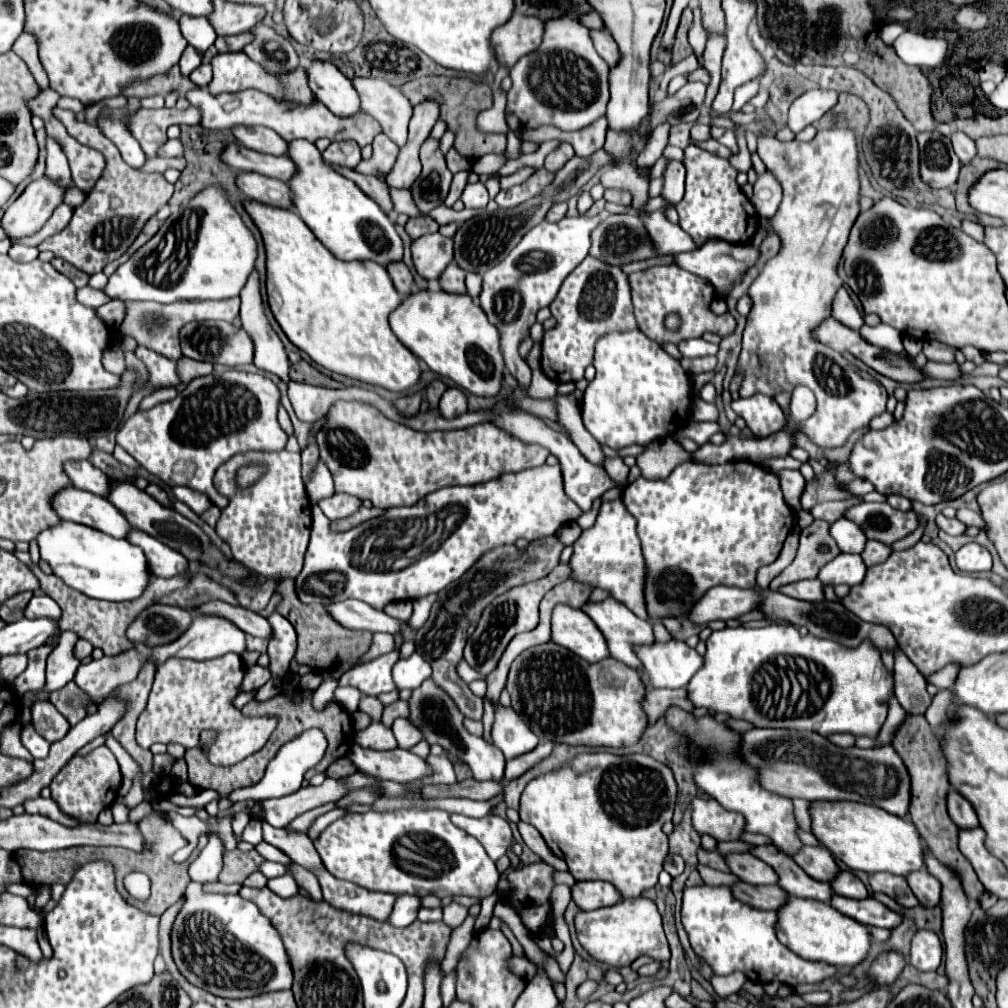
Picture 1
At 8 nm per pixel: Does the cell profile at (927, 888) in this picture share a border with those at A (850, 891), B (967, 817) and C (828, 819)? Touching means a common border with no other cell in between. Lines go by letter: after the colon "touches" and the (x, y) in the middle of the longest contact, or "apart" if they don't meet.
A: apart
B: apart
C: touches (915, 871)

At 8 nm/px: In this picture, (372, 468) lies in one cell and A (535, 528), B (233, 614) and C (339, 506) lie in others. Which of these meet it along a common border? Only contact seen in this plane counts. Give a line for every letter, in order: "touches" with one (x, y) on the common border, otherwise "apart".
A: touches (463, 485)
B: apart
C: touches (349, 494)

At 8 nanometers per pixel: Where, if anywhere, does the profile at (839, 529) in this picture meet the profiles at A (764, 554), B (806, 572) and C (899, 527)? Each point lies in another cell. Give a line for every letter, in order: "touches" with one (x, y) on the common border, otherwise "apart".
A: apart
B: touches (833, 538)
C: touches (856, 525)

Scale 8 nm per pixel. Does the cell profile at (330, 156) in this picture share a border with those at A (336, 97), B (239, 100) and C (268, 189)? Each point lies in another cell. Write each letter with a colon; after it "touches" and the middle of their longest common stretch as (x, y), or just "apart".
A: apart
B: touches (349, 139)
C: apart

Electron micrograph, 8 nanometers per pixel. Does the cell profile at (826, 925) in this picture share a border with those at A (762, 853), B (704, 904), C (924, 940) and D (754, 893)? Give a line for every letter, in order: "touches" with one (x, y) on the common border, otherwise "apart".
A: touches (810, 898)
B: touches (795, 952)
C: apart
D: touches (784, 904)

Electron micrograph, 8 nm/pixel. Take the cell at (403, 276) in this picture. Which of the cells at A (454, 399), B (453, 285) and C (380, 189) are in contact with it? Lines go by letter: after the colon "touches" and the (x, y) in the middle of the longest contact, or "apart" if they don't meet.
A: apart
B: apart
C: apart

